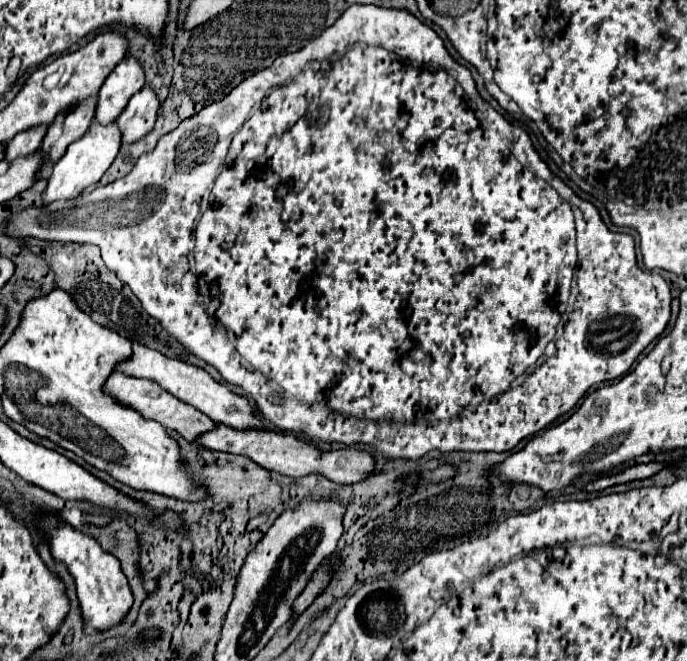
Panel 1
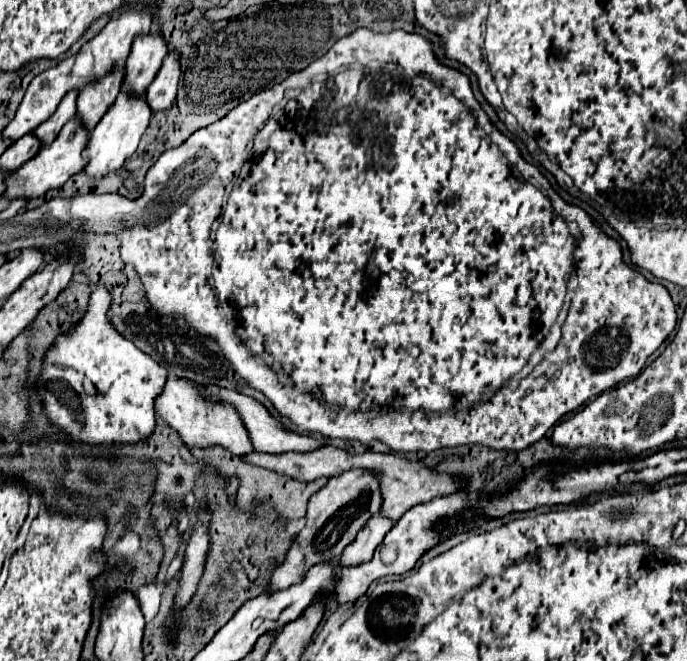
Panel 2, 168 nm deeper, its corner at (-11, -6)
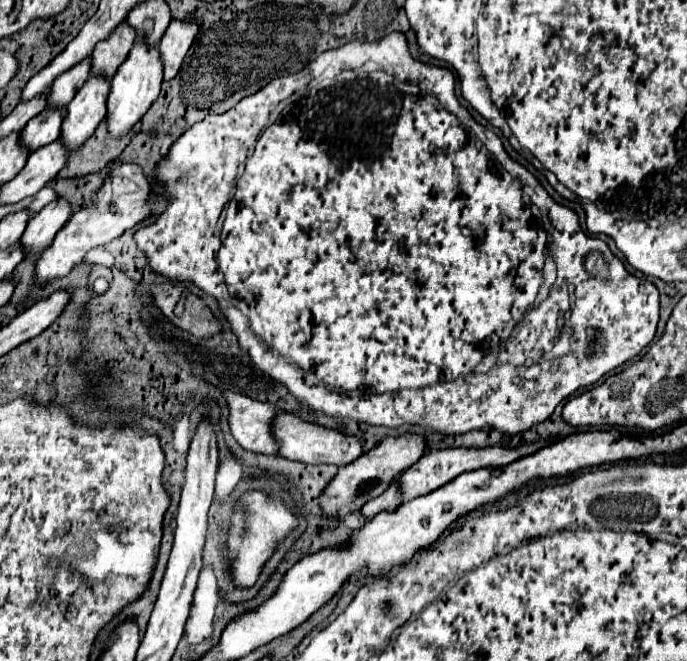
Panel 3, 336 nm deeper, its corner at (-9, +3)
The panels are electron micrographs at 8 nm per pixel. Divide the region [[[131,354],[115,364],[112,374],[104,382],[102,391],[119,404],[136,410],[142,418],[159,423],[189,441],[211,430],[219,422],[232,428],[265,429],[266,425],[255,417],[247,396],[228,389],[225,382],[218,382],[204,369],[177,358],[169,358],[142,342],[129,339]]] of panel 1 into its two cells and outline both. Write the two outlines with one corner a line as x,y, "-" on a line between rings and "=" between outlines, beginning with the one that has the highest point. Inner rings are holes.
129,339
129,342
131,343
131,354
126,359
115,364
113,372
120,372
133,378
152,380
152,382
164,388
166,392
170,392
172,396
178,398
178,400
183,400
186,404
197,408
199,412
206,414
215,423
219,422
237,429
267,428
255,417
254,410
247,396
232,392
225,385
225,382
214,380
206,370
193,366
187,361
169,358
138,340
=
120,372
109,374
108,379
104,382
103,393
114,398
119,404
136,410
142,418
159,423
164,429
171,429
189,441
196,441
197,436
211,430
214,423
211,418
197,408
186,404
183,400
178,400
170,392
166,392
159,384
143,378
133,378

